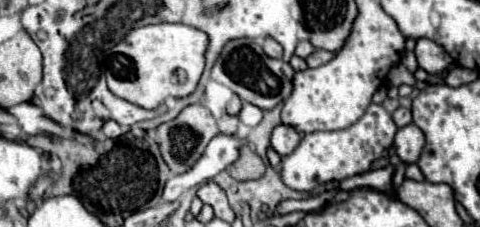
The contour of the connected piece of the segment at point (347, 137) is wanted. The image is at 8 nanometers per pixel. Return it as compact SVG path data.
M372 104L368 106L368 110L358 122L354 122L344 130L304 134L300 144L294 148L294 152L288 156L282 156L280 178L286 186L294 190L310 192L330 180L344 180L354 174L366 172L370 170L372 162L380 158L382 150L392 146L396 130L398 128L392 122L392 116L380 104Z

